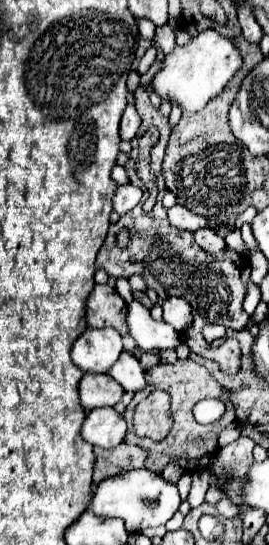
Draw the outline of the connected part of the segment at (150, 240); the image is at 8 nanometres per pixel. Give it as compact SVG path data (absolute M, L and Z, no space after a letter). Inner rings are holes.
M138 88L134 92L134 96L136 96L136 110L142 118L142 128L156 126L160 130L160 140L150 152L152 154L152 172L156 174L160 192L158 192L154 210L150 214L142 212L140 208L134 208L128 214L120 216L120 220L116 224L110 224L108 238L98 252L96 266L104 268L108 272L108 276L112 276L112 278L130 278L134 274L142 276L146 282L146 288L154 290L160 300L164 300L166 296L186 298L186 302L192 306L194 322L182 334L182 340L190 346L192 352L196 352L204 358L214 358L214 356L210 356L208 342L202 340L202 328L206 324L222 324L222 326L234 328L234 330L246 328L250 316L244 312L242 300L246 294L246 284L250 280L250 262L234 250L224 250L218 256L210 256L204 250L200 250L200 246L194 242L192 232L170 226L170 222L166 218L166 210L162 206L162 196L166 192L166 186L164 186L164 176L160 174L164 148L170 138L168 118L162 118L160 112L150 104L150 96L144 88ZM122 228L126 228L130 232L130 244L126 248L118 246L118 242L116 242L116 236Z

